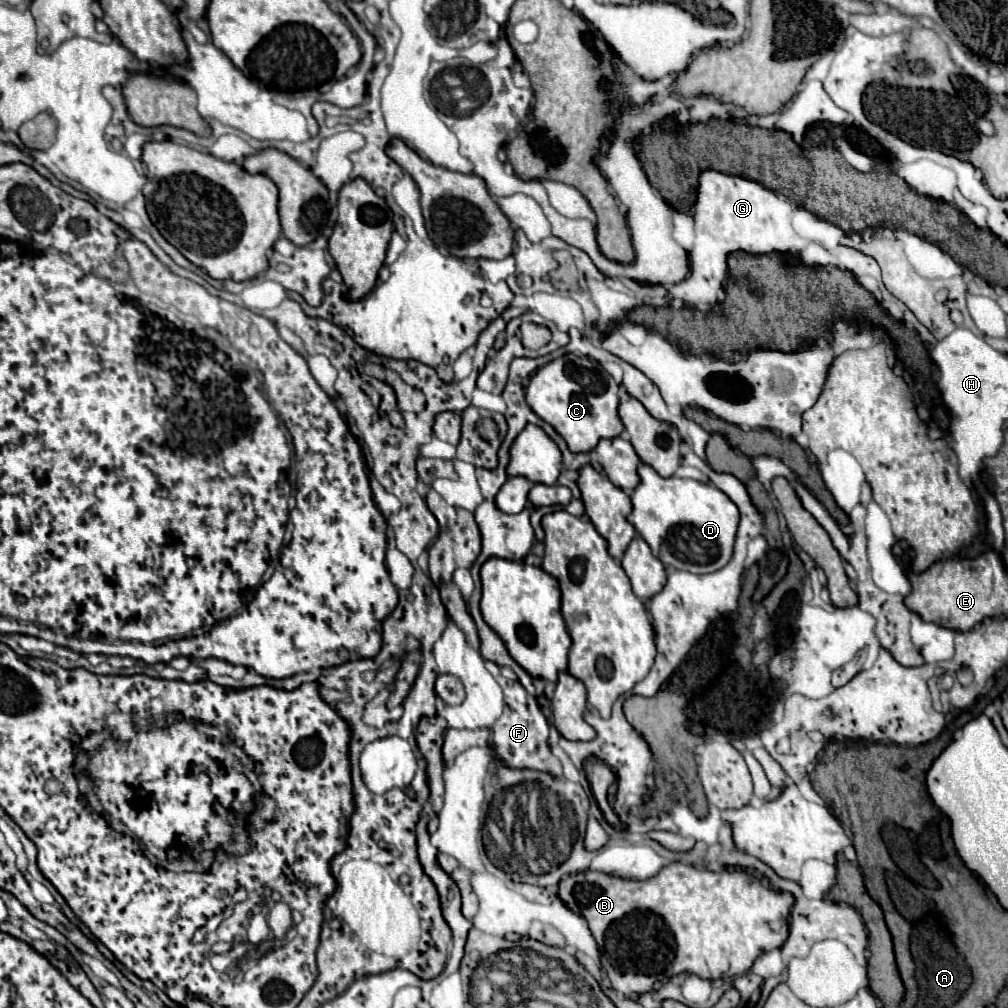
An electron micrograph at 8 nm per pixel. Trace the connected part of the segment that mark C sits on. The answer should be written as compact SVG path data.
M563 356L531 376L525 396L531 410L565 438L571 452L591 452L599 440L617 438L623 432L623 422L617 416L617 388L619 386L607 372L577 366Z

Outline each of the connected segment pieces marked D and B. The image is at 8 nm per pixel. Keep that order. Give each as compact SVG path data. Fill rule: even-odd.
M647 464L637 468L637 472L641 482L631 496L633 512L629 514L629 522L651 546L653 554L665 566L693 574L709 574L721 570L733 556L741 518L733 500L713 484L677 476L663 478Z
M671 862L647 880L627 880L595 870L571 874L559 882L559 898L589 922L601 950L605 976L617 992L623 992L633 1000L643 992L651 992L653 984L663 982L665 976L681 972L691 972L709 980L749 972L757 956L783 946L789 930L787 916L795 904L795 898L789 892L767 888L751 870L733 868L711 872L697 870L683 862ZM777 916L783 918L783 926L779 932L771 932L767 922L777 920Z

